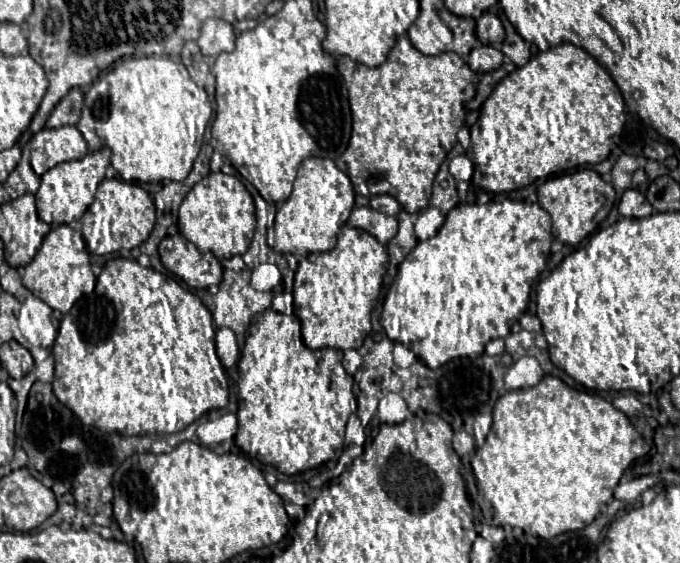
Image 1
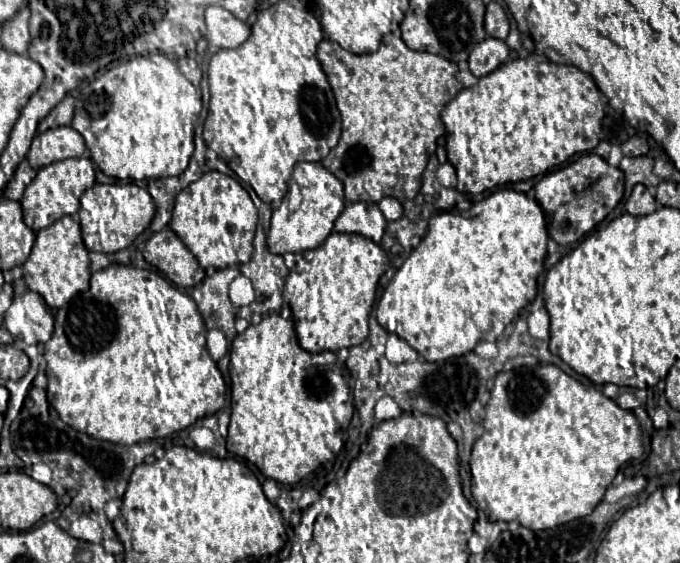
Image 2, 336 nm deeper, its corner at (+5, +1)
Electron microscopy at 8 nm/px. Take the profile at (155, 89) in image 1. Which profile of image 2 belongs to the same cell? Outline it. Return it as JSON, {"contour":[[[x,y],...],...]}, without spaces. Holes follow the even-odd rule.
{"contour":[[[153,53],[135,57],[87,83],[77,95],[75,119],[71,127],[83,135],[93,163],[97,163],[97,167],[109,177],[131,181],[177,177],[187,169],[189,157],[193,155],[195,128],[201,110],[202,99],[193,83],[171,59],[163,53]]]}

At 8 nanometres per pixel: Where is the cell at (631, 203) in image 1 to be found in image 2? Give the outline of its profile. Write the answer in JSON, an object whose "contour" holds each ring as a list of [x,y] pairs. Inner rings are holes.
{"contour":[[[635,185],[631,197],[625,203],[625,211],[631,215],[649,215],[657,209],[655,197],[647,191],[645,185]]]}

